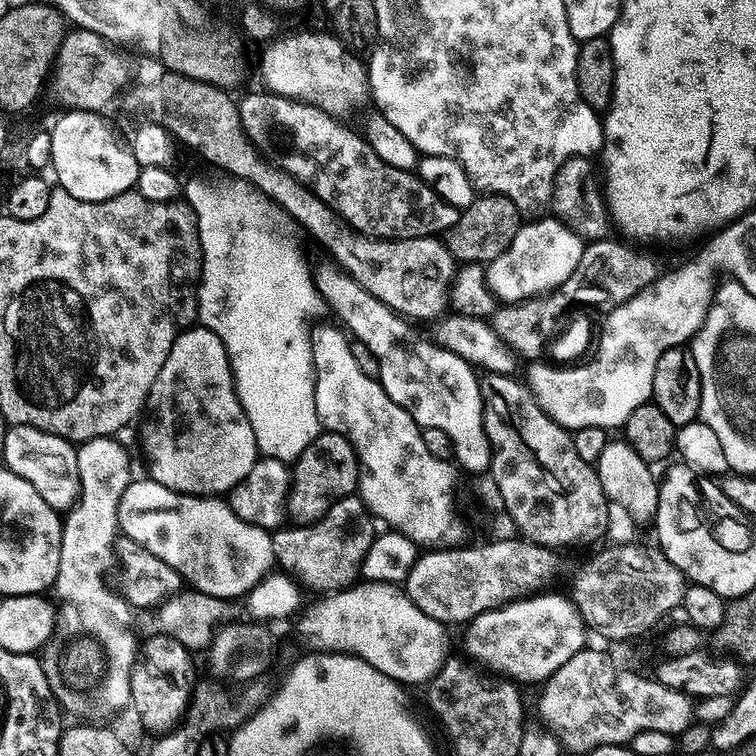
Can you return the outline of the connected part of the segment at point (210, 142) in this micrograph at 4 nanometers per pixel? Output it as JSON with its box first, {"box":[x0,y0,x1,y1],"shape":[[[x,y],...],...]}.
{"box":[127,71,458,322],"shape":[[[165,71],[163,73],[164,76],[160,76],[157,78],[153,84],[144,84],[141,88],[136,88],[132,93],[129,91],[127,93],[128,96],[128,104],[133,108],[136,112],[141,112],[144,115],[143,119],[147,121],[149,124],[157,124],[158,126],[162,126],[167,132],[171,133],[171,135],[179,141],[181,145],[184,144],[188,148],[193,148],[194,151],[197,152],[198,155],[201,156],[204,160],[209,160],[210,163],[213,164],[216,168],[221,168],[221,173],[227,174],[229,177],[235,178],[237,180],[247,180],[249,184],[252,185],[256,191],[261,192],[263,196],[267,196],[269,200],[272,201],[273,204],[276,205],[277,208],[281,209],[285,215],[285,217],[297,220],[298,223],[301,224],[302,227],[305,228],[306,231],[309,232],[310,235],[313,236],[314,239],[317,240],[318,243],[321,244],[322,247],[325,248],[326,251],[329,252],[330,255],[333,256],[335,263],[339,265],[341,269],[347,275],[353,276],[356,281],[361,284],[365,290],[374,298],[378,298],[383,302],[388,308],[391,308],[393,312],[405,317],[409,318],[411,321],[416,322],[418,320],[428,320],[427,322],[433,321],[436,317],[439,317],[441,313],[445,311],[449,307],[450,304],[450,289],[452,287],[452,277],[456,275],[456,269],[458,267],[457,261],[453,260],[452,255],[450,254],[450,250],[445,246],[443,239],[437,238],[436,236],[423,236],[422,238],[406,238],[405,240],[379,240],[376,236],[367,236],[366,234],[362,234],[359,232],[357,228],[352,227],[352,225],[345,222],[339,214],[329,206],[326,202],[322,202],[322,198],[318,198],[318,194],[313,192],[312,189],[307,188],[304,183],[301,182],[298,178],[294,178],[290,175],[286,170],[282,170],[281,168],[276,167],[275,164],[272,163],[271,160],[268,159],[267,156],[262,155],[259,150],[255,148],[255,146],[250,142],[250,138],[246,134],[246,130],[242,126],[242,122],[240,121],[240,105],[237,103],[235,99],[231,100],[229,93],[225,91],[223,88],[219,88],[217,84],[207,84],[206,82],[202,82],[201,80],[195,80],[194,78],[190,78],[189,76],[179,76],[177,72],[169,72]]]}

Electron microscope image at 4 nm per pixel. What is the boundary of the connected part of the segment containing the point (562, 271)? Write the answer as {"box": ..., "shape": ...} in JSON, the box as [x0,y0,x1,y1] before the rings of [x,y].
{"box":[487,218,585,304],"shape":[[[544,218],[533,219],[536,220],[533,224],[521,223],[518,234],[514,234],[514,242],[510,242],[506,251],[487,264],[488,289],[497,301],[519,304],[522,300],[546,296],[574,274],[574,266],[578,266],[584,253],[585,241],[558,219],[540,219]]]}

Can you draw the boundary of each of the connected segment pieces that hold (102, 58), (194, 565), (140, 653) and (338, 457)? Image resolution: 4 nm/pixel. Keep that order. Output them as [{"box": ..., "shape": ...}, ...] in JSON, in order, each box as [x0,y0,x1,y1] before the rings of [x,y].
[{"box":[50,27,128,113],"shape":[[[73,27],[65,31],[64,41],[50,73],[50,92],[52,88],[52,96],[61,104],[60,108],[103,113],[104,107],[120,91],[125,91],[124,83],[128,80],[128,64],[119,54],[107,40],[90,30]]]},{"box":[118,478,276,602],"shape":[[[151,478],[133,479],[126,494],[118,506],[120,532],[128,536],[138,546],[146,546],[150,554],[158,554],[166,566],[176,571],[185,585],[191,586],[202,594],[210,594],[221,602],[229,602],[235,596],[247,597],[254,585],[259,584],[265,576],[273,571],[276,559],[272,545],[272,532],[266,528],[250,526],[234,514],[227,499],[214,496],[187,496],[185,492],[175,492]]]},{"box":[130,636,198,734],"shape":[[[148,636],[145,641],[139,645],[130,674],[131,707],[136,708],[136,716],[146,731],[165,734],[171,732],[188,711],[192,690],[198,683],[196,668],[192,665],[194,656],[182,642],[169,636]]]},{"box":[286,431,360,526],"shape":[[[321,431],[320,435],[302,450],[302,454],[291,465],[292,485],[288,488],[288,502],[286,505],[286,516],[293,525],[303,526],[306,524],[316,524],[342,498],[353,495],[357,491],[360,482],[360,463],[356,457],[354,446],[342,434],[337,432]]]}]

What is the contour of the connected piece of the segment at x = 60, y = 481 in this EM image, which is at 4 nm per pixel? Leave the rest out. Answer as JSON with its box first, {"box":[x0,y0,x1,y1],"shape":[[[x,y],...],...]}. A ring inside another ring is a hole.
{"box":[4,424,80,514],"shape":[[[14,424],[7,429],[9,432],[4,438],[4,460],[9,472],[26,478],[46,498],[46,502],[57,512],[64,514],[74,507],[80,498],[80,478],[78,476],[78,458],[76,457],[77,445],[70,440],[64,440],[61,436],[55,436],[53,432],[44,432],[41,428],[35,428],[29,424]]]}

